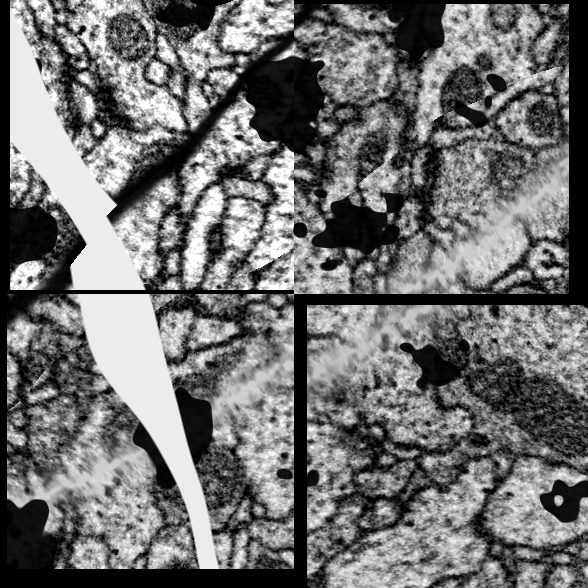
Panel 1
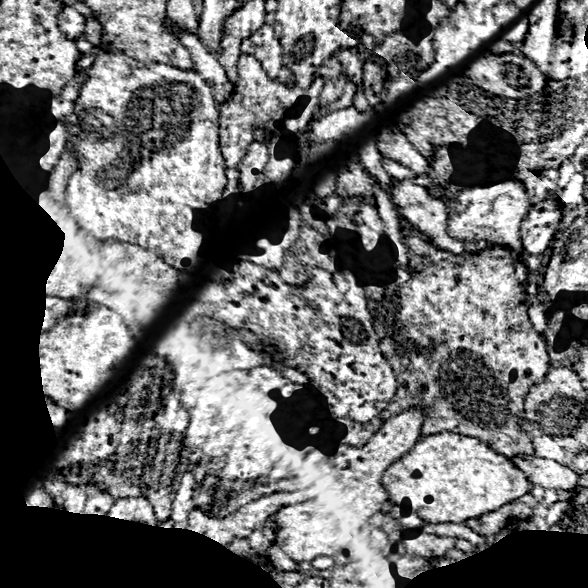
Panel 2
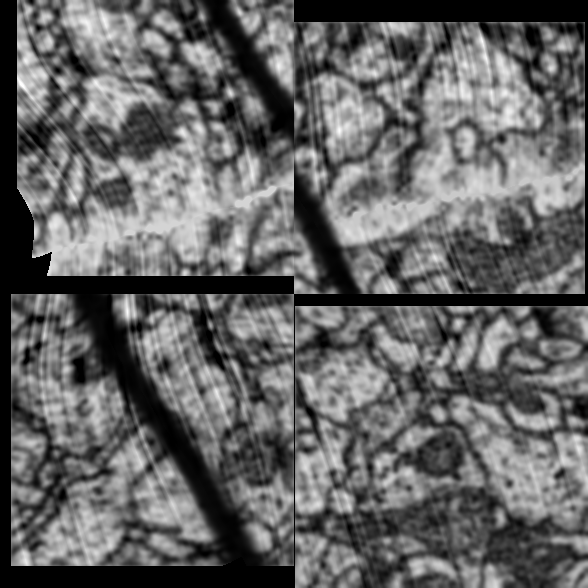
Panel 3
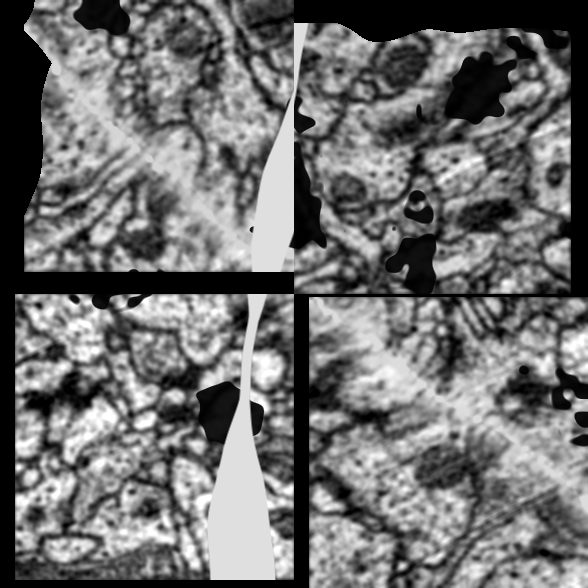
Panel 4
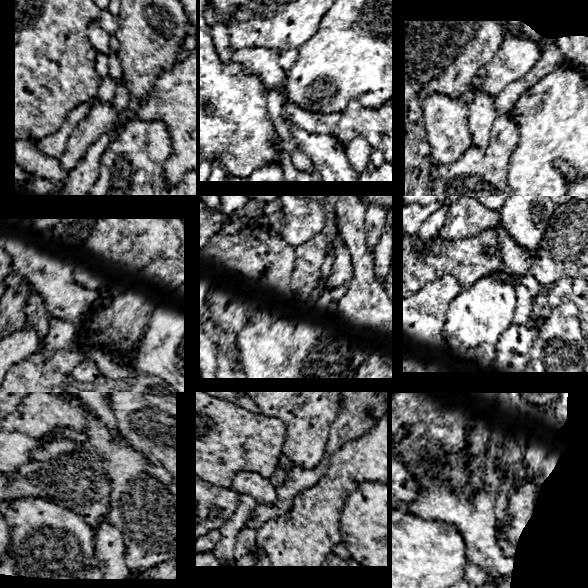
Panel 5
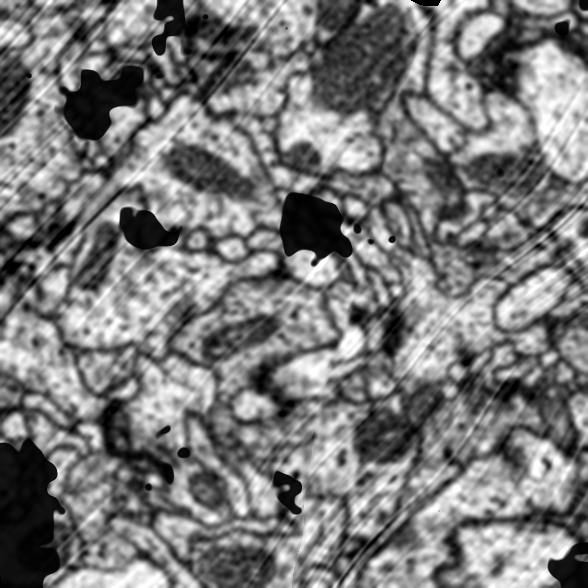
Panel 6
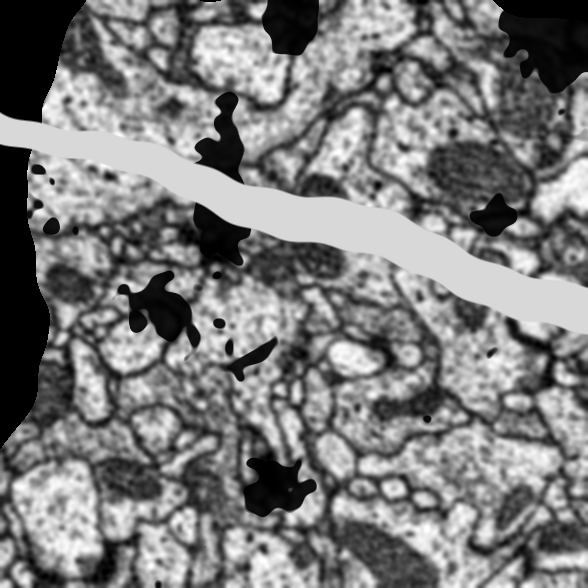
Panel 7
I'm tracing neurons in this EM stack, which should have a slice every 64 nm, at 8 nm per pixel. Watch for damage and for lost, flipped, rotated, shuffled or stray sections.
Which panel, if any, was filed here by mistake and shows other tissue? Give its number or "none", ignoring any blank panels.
none

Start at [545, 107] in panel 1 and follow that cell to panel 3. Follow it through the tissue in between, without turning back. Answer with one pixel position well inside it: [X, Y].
[506, 227]

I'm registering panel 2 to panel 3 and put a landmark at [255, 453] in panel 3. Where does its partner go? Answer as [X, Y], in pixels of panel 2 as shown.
[559, 413]

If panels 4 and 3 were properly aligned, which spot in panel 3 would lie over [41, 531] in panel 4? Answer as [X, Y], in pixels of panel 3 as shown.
[331, 487]

